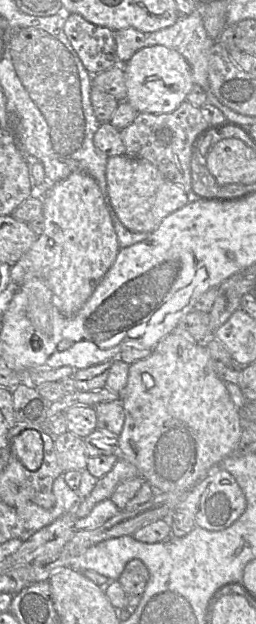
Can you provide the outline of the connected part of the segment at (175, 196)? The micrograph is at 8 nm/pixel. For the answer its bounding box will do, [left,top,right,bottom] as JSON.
[105,155,191,234]

